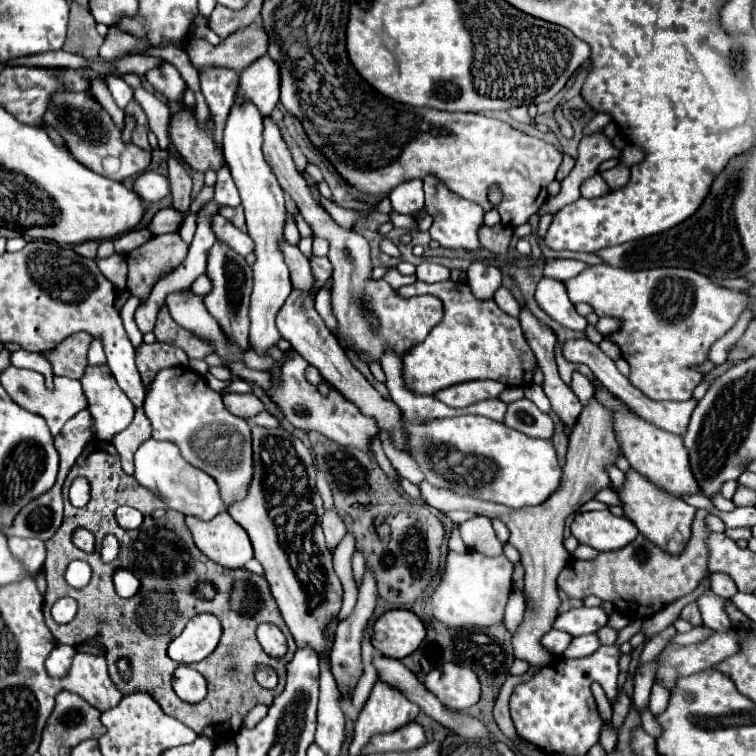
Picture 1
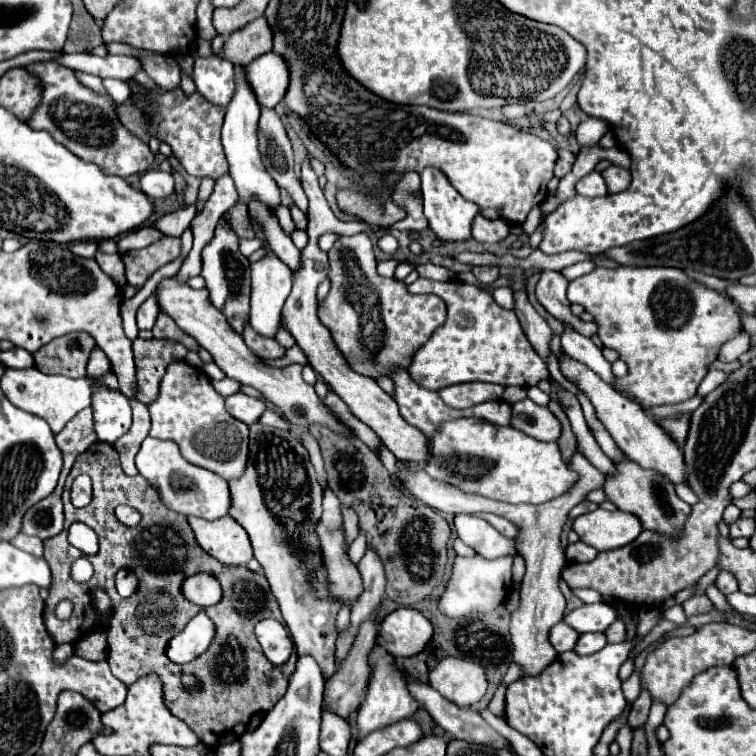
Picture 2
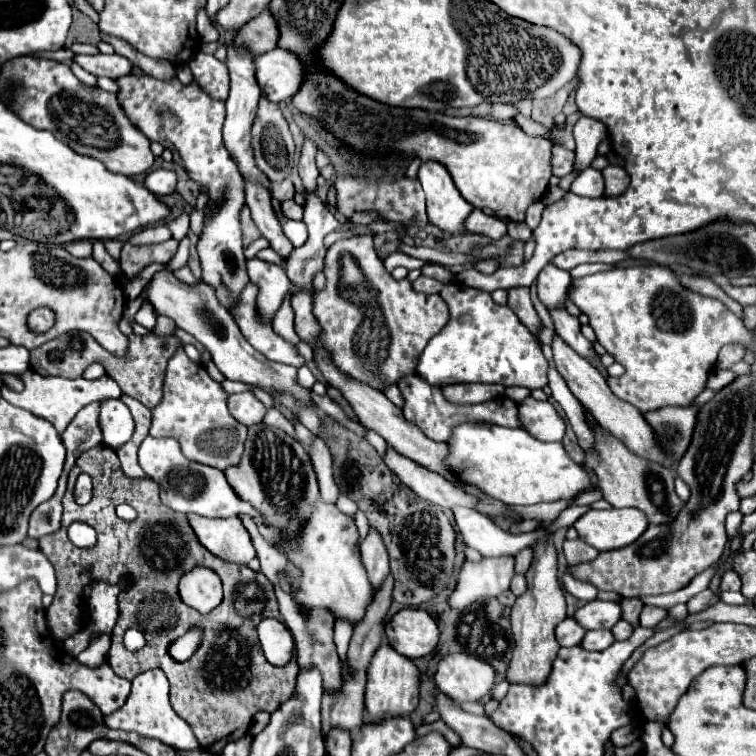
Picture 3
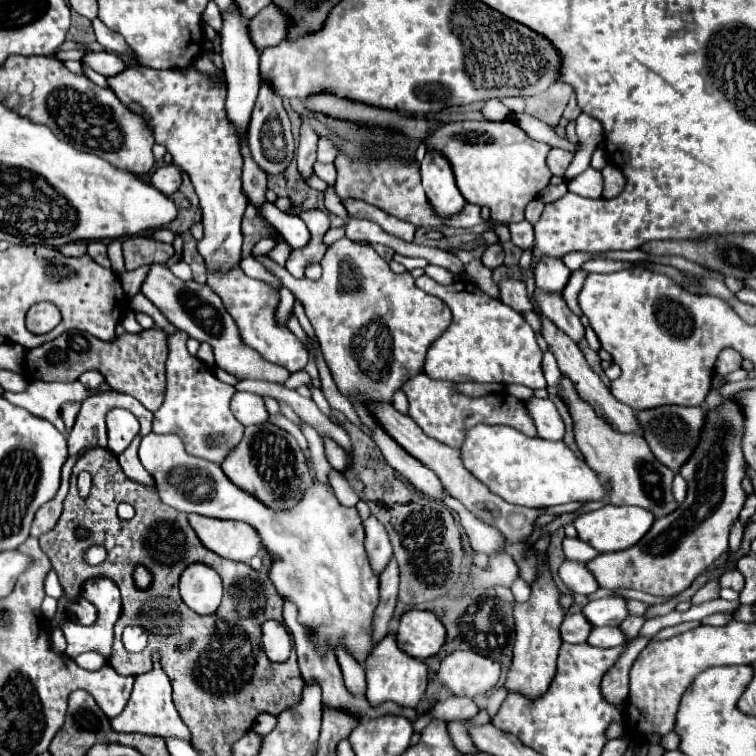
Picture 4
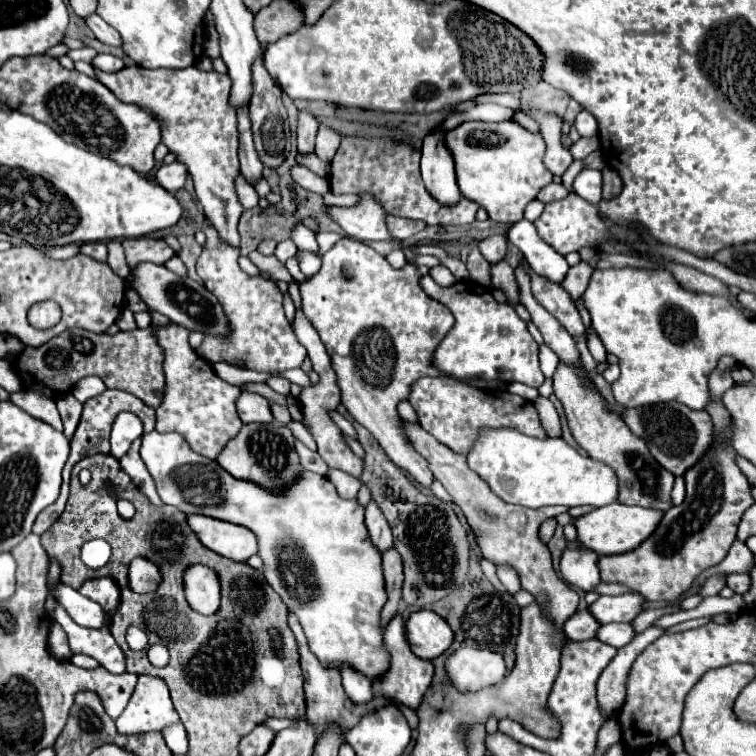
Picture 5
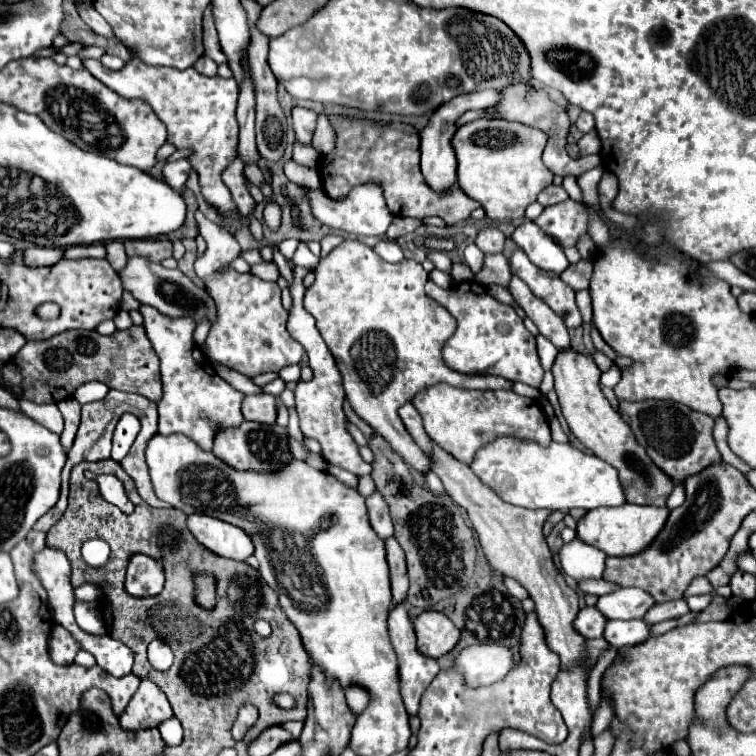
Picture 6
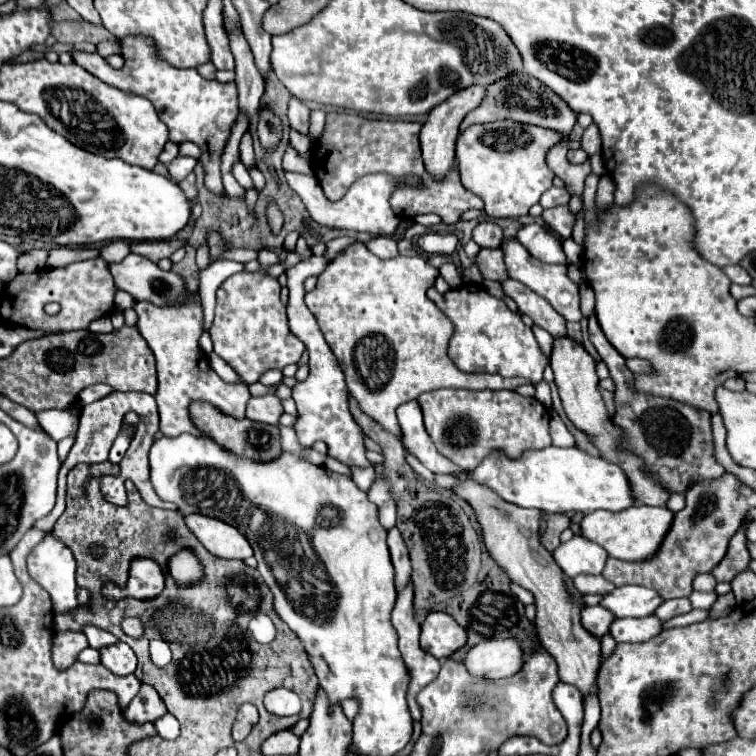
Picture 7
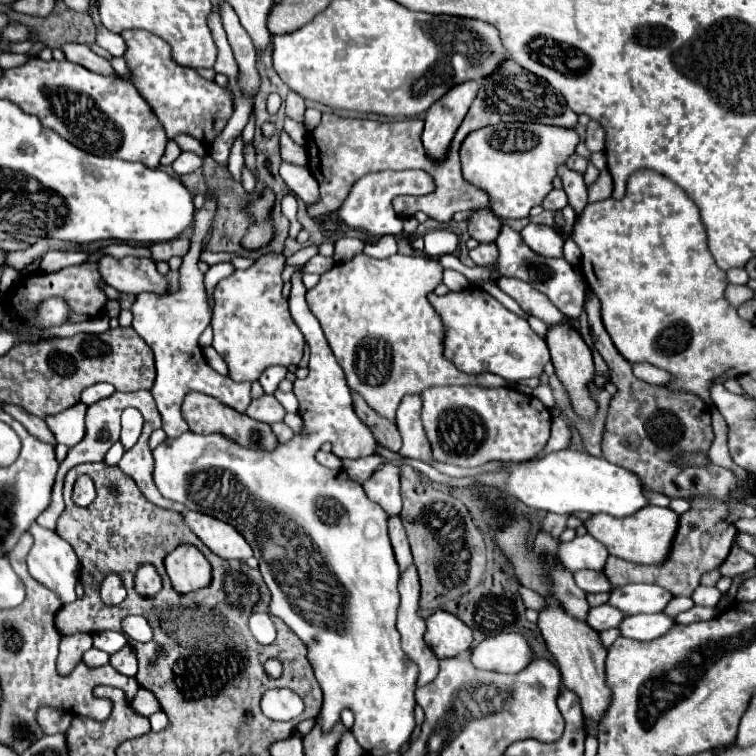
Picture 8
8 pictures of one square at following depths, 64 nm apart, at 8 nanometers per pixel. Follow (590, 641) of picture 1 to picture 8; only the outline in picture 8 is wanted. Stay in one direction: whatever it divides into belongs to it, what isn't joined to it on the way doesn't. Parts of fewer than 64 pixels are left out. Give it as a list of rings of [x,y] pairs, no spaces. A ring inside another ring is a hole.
[[[660,612],[660,614],[636,614],[636,616],[628,616],[626,622],[622,622],[620,630],[622,636],[626,638],[634,638],[634,640],[654,640],[664,636],[672,626],[674,626],[674,618]]]

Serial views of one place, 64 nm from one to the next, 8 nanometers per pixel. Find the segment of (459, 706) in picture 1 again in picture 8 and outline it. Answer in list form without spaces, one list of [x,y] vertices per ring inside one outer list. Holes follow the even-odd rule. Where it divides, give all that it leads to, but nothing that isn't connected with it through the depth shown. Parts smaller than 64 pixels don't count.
[[[506,632],[482,640],[472,650],[472,664],[496,672],[520,672],[532,662],[532,646],[518,632]]]

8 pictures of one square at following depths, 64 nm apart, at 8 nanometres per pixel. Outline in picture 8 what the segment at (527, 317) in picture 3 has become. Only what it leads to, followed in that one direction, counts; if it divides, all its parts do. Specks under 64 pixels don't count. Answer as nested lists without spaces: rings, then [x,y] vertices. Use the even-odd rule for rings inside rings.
[[[494,242],[478,244],[476,248],[470,250],[470,258],[472,258],[478,266],[490,266],[490,264],[494,264],[496,254],[498,254],[498,248],[496,248]]]

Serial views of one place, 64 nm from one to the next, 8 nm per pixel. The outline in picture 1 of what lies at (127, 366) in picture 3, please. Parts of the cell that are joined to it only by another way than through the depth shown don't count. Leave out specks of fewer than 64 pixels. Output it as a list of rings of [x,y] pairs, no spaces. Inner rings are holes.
[[[154,342],[154,344],[140,344],[136,352],[136,366],[142,376],[144,388],[150,386],[154,376],[162,368],[170,366],[188,366],[188,356],[182,354],[178,346],[170,346],[164,342]]]

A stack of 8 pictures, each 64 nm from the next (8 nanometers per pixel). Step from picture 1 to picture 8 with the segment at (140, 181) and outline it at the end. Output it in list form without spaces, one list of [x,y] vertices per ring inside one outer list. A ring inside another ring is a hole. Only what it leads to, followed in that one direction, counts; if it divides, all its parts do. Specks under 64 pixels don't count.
[[[182,152],[182,154],[174,160],[174,164],[172,164],[172,168],[174,168],[174,172],[176,172],[178,176],[190,174],[190,172],[198,170],[200,166],[202,166],[202,158],[200,158],[196,152]]]

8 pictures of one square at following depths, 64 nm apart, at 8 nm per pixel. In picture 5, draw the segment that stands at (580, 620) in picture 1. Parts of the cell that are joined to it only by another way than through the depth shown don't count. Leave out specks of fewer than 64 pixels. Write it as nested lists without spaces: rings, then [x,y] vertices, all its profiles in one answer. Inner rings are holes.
[[[638,592],[618,594],[618,596],[600,596],[592,606],[592,614],[598,616],[598,622],[632,622],[644,606],[646,598]]]

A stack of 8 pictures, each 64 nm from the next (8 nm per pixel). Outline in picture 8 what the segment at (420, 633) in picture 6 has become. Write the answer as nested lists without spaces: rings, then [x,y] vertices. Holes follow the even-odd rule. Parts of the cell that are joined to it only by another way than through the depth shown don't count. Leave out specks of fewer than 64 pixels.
[[[438,610],[426,620],[426,642],[438,658],[454,658],[466,652],[474,640],[472,628],[468,628],[458,616]]]

